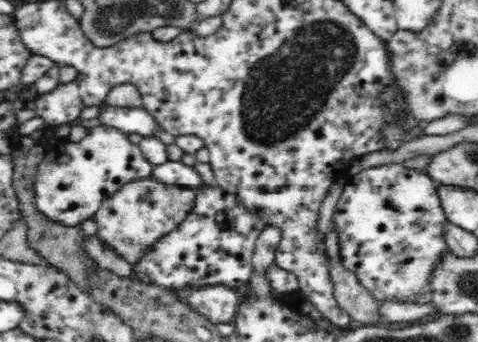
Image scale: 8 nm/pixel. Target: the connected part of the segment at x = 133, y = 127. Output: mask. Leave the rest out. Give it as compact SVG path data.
M104 107L98 116L101 124L115 127L122 133L137 133L137 137L154 136L160 125L146 108Z

